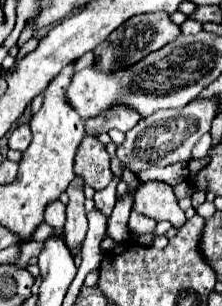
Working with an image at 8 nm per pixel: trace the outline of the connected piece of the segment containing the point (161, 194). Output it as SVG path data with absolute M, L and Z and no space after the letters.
M148 181L138 189L134 203L132 203L132 209L140 215L154 219L154 221L166 219L176 229L180 225L184 225L184 221L186 221L186 215L178 207L178 201L174 197L172 187L166 183L158 183L158 181Z

